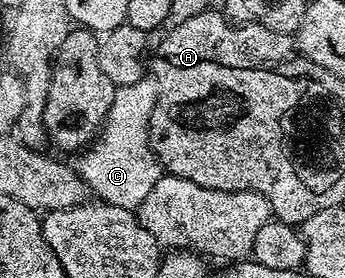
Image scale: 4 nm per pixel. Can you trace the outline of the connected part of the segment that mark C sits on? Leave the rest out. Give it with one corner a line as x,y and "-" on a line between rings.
151,76
139,78
134,84
119,87
111,102
100,137
95,139
86,151
75,157
77,158
76,162
74,161
76,173
87,184
89,191
95,197
96,195
99,197
97,199
101,203
135,211
142,204
142,200
146,200
146,195
152,191
154,184
158,184
158,180
162,177
160,161
156,159
156,154
148,143
148,121
157,96
158,84

